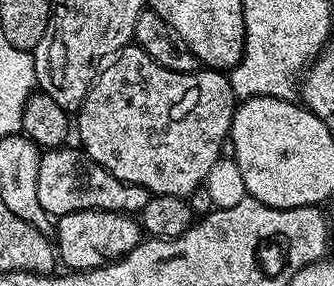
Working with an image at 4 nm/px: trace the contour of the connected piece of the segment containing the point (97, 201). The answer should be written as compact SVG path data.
M69 147L48 149L39 162L38 200L51 217L60 218L83 210L139 214L143 206L147 206L151 194L143 186L135 186L115 178L115 174L96 164L84 151Z

